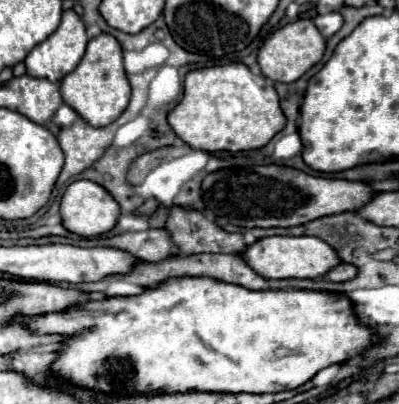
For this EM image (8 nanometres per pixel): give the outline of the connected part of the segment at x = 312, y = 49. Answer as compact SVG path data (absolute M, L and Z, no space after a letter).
M300 18L292 24L286 24L286 26L274 30L264 40L264 44L258 52L258 64L260 64L260 70L266 78L270 78L274 82L286 82L288 84L288 82L298 80L316 62L320 62L320 58L324 54L324 46L326 46L326 40L318 32L318 28L314 26L314 22L308 18Z

